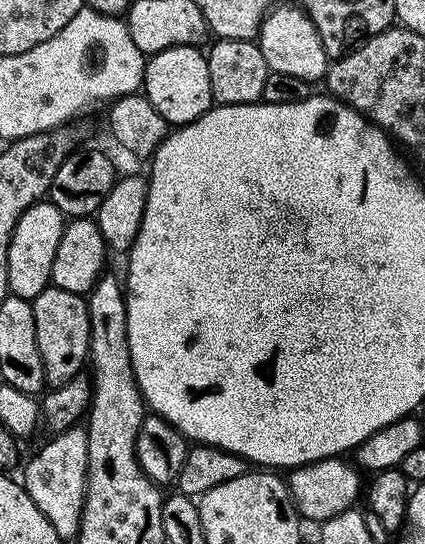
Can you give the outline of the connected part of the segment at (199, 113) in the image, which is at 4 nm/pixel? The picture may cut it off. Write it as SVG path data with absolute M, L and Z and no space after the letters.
M171 47L151 56L144 64L142 93L169 125L198 121L214 106L207 54L200 47Z

